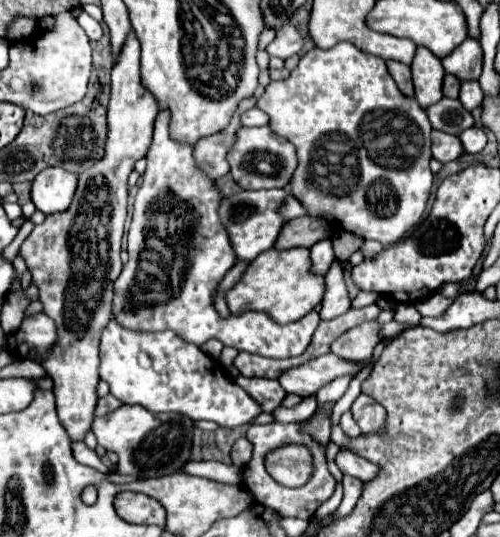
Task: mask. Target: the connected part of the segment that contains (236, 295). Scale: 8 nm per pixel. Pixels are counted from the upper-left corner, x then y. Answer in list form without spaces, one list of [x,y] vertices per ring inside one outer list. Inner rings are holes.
[[[269,249],[253,259],[243,279],[239,279],[239,283],[227,293],[227,305],[235,315],[243,311],[263,311],[269,313],[277,323],[293,323],[313,311],[315,305],[321,303],[323,295],[325,279],[311,273],[309,249]]]

